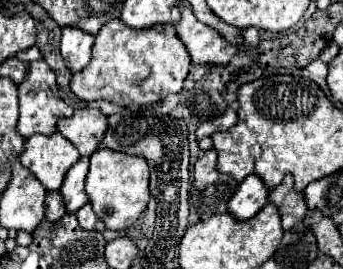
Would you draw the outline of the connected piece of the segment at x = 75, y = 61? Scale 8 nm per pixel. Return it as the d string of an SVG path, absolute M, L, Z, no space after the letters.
M63 27L61 55L65 59L65 65L71 71L81 71L91 59L93 43L95 43L95 37L91 33L85 33L77 27Z

